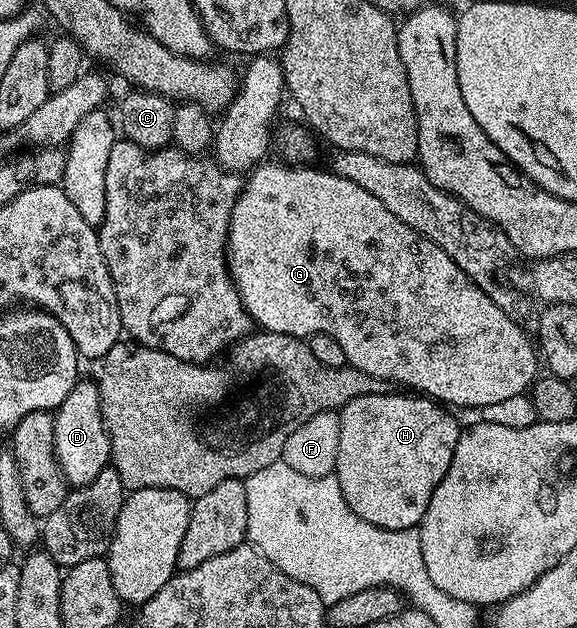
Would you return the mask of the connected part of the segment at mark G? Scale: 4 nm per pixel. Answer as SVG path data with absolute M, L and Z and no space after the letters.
M266 160L244 179L243 189L235 208L231 212L231 224L229 225L229 245L227 247L227 261L229 264L229 275L237 286L241 302L245 311L253 318L254 323L262 331L271 334L282 334L283 336L295 336L302 340L308 340L314 334L326 334L335 340L343 348L343 356L346 363L356 370L367 372L367 376L381 378L384 382L396 384L409 392L416 392L433 401L444 404L446 407L474 406L480 408L487 404L496 404L507 400L511 396L525 394L532 387L538 377L537 364L539 368L539 350L531 337L530 331L521 326L487 292L483 292L471 279L465 275L463 268L439 248L431 240L427 240L415 228L403 224L395 212L390 212L383 200L378 200L367 192L367 188L359 188L355 180L347 180L343 176L325 170L312 170L309 164L286 164L284 161Z

